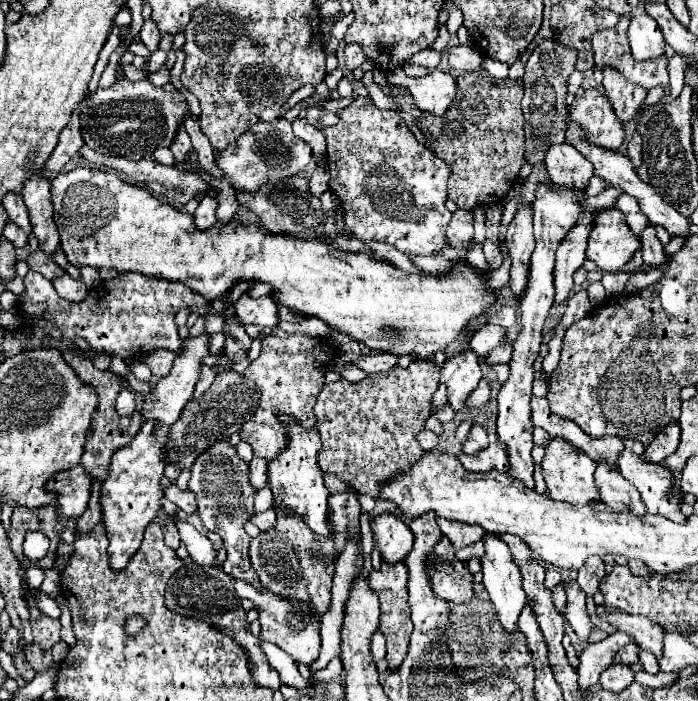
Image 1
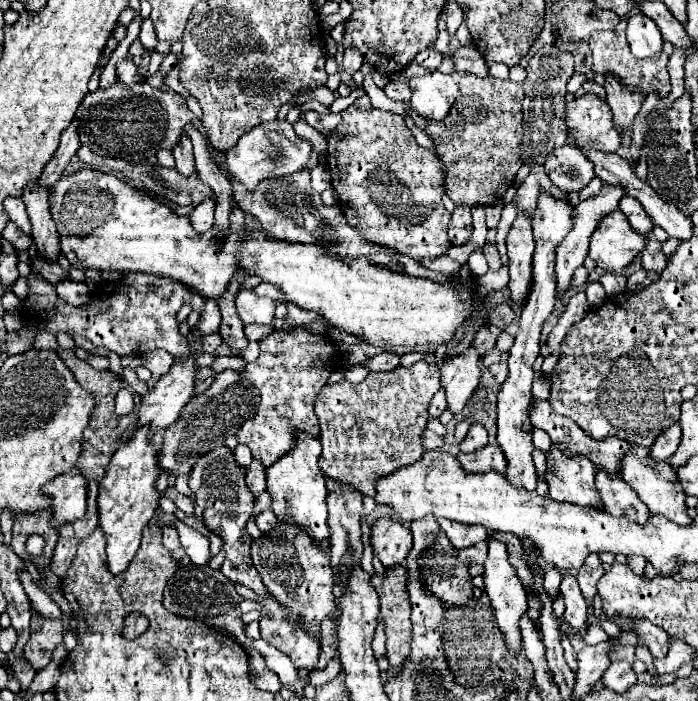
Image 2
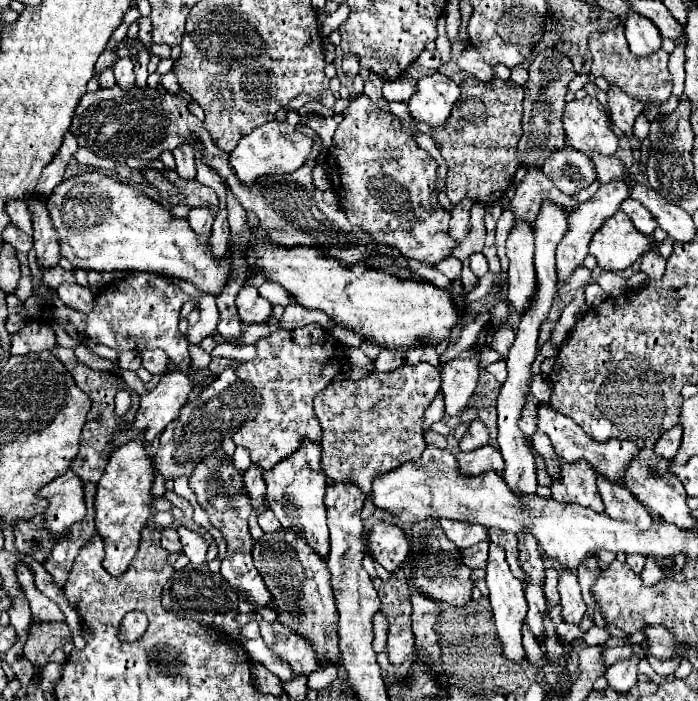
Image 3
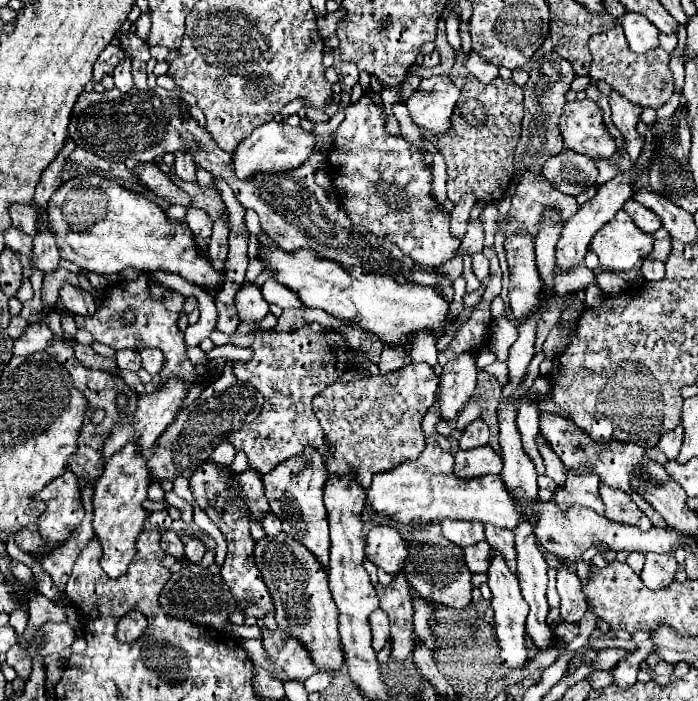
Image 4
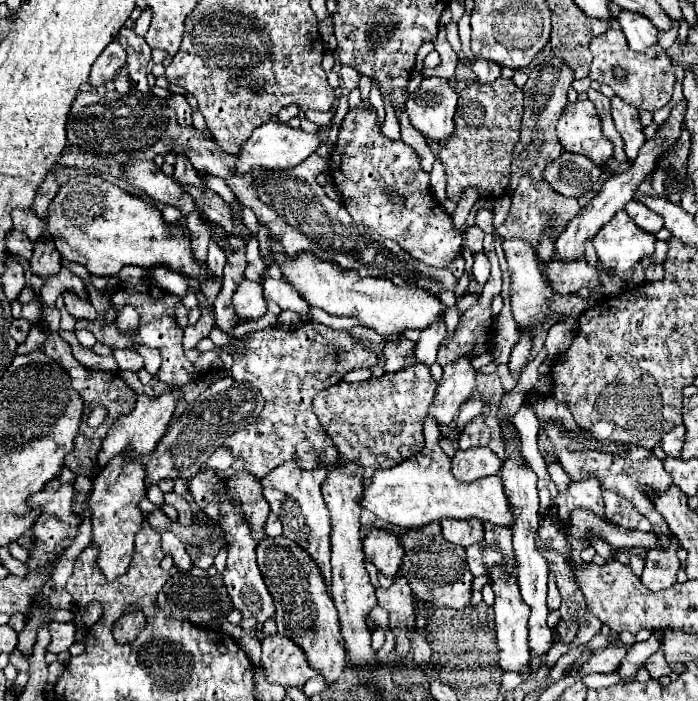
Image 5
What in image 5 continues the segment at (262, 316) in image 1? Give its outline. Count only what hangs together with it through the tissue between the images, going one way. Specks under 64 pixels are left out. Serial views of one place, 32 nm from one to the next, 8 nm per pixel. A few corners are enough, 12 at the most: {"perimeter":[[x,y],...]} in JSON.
{"perimeter":[[244,278],[232,296],[240,318],[268,312],[262,284]]}

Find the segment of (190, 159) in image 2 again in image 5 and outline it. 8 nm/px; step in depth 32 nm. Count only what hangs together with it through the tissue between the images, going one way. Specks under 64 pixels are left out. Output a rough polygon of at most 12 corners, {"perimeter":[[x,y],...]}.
{"perimeter":[[178,156],[172,176],[180,184],[202,186],[186,156]]}

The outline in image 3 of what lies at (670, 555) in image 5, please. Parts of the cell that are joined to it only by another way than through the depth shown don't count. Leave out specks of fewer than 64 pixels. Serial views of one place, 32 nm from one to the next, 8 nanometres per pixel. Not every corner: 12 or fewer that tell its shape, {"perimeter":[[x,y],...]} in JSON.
{"perimeter":[[652,556],[646,558],[640,578],[656,586],[668,580],[674,568],[664,570]]}

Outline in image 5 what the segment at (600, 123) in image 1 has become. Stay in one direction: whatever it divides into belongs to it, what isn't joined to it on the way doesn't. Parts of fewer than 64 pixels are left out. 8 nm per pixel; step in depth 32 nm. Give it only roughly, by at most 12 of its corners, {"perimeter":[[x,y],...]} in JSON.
{"perimeter":[[590,100],[570,102],[556,132],[566,152],[596,166],[612,158]]}

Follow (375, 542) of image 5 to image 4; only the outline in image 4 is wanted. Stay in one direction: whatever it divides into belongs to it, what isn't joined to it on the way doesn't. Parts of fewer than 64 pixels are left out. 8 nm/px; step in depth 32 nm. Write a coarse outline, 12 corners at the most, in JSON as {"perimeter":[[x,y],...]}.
{"perimeter":[[390,526],[366,536],[366,558],[390,576],[408,554],[406,540]]}

